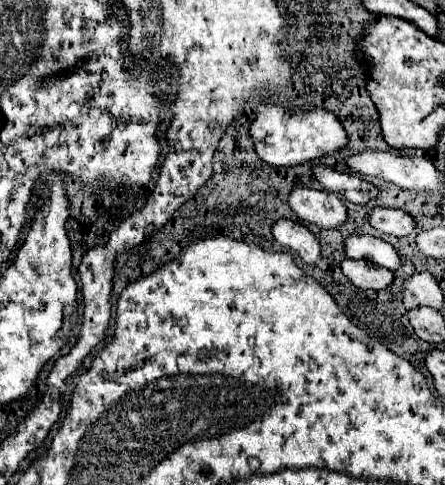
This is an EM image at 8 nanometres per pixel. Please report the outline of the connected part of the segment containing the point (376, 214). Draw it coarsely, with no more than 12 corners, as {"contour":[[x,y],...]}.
{"contour":[[397,208],[369,212],[369,224],[383,234],[415,234],[415,220]]}

